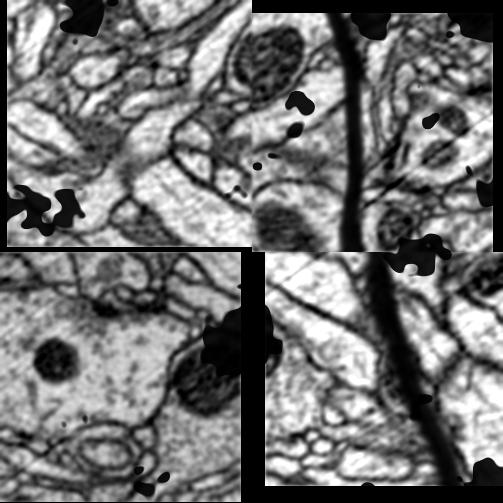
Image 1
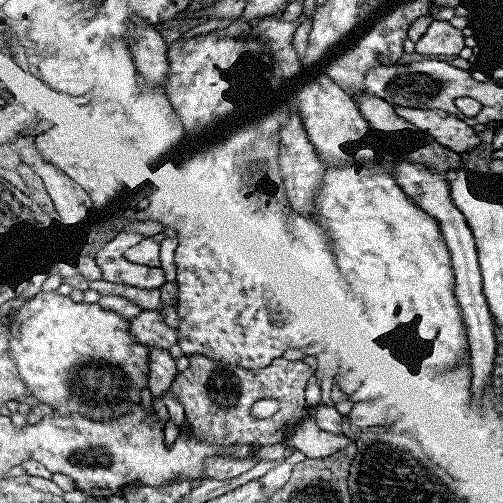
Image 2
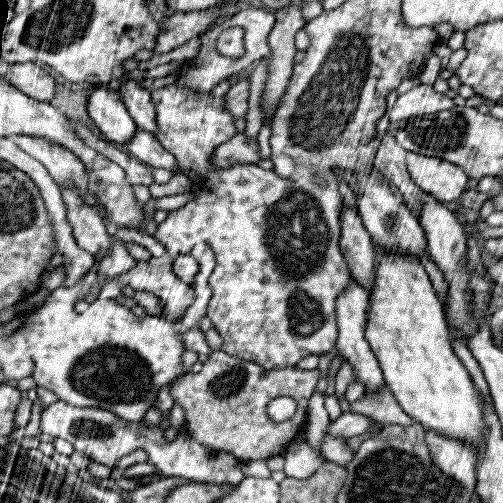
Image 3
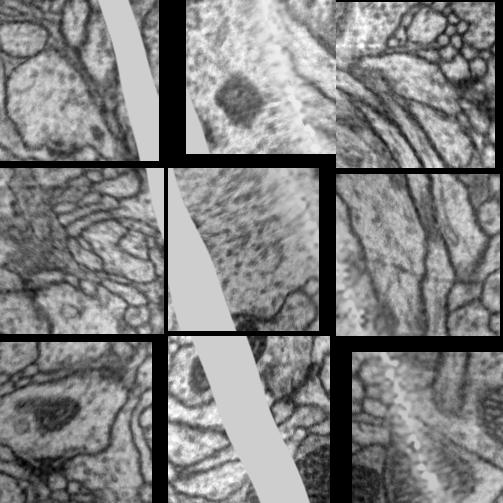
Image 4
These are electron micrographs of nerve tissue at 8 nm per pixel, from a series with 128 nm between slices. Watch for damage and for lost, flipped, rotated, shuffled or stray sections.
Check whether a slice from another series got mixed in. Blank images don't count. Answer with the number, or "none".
none

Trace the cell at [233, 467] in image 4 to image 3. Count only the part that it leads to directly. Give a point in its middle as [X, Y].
[182, 498]

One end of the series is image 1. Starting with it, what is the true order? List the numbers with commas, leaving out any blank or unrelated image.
1, 3, 2, 4

